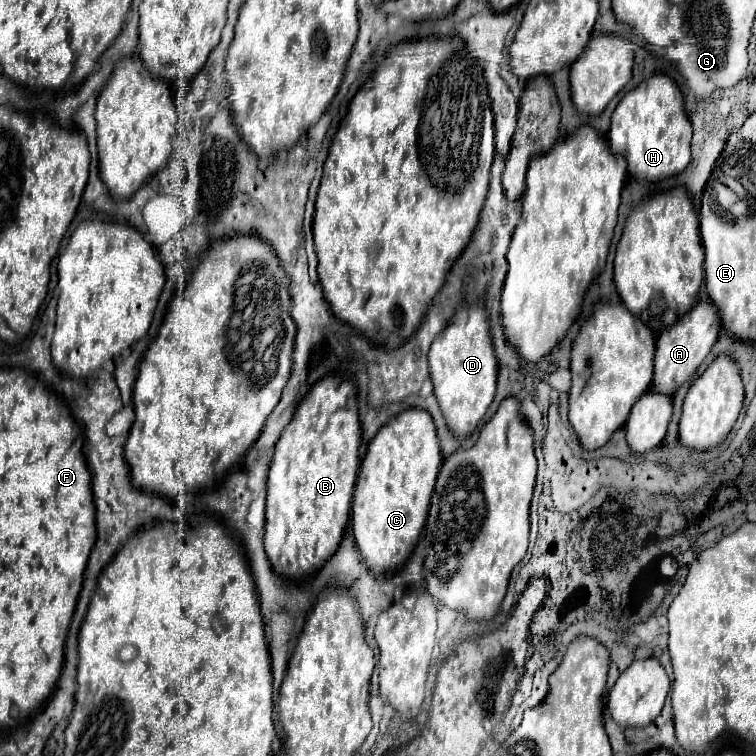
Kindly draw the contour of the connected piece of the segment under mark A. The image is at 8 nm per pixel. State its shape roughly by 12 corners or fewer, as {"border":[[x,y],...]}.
{"border":[[697,303],[657,339],[653,389],[673,395],[711,353],[721,319]]}

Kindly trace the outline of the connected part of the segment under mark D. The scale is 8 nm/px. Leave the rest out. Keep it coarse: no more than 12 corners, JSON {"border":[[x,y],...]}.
{"border":[[457,309],[429,371],[449,431],[469,437],[497,383],[489,317]]}

